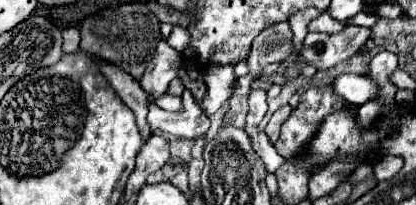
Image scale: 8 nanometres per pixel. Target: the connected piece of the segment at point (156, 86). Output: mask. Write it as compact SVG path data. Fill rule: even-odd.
M165 40L159 42L157 54L149 62L149 66L147 66L147 70L145 70L143 78L141 78L141 86L149 94L151 100L167 94L169 82L173 78L177 78L177 74L179 74L181 60L183 60L181 52L171 48Z

